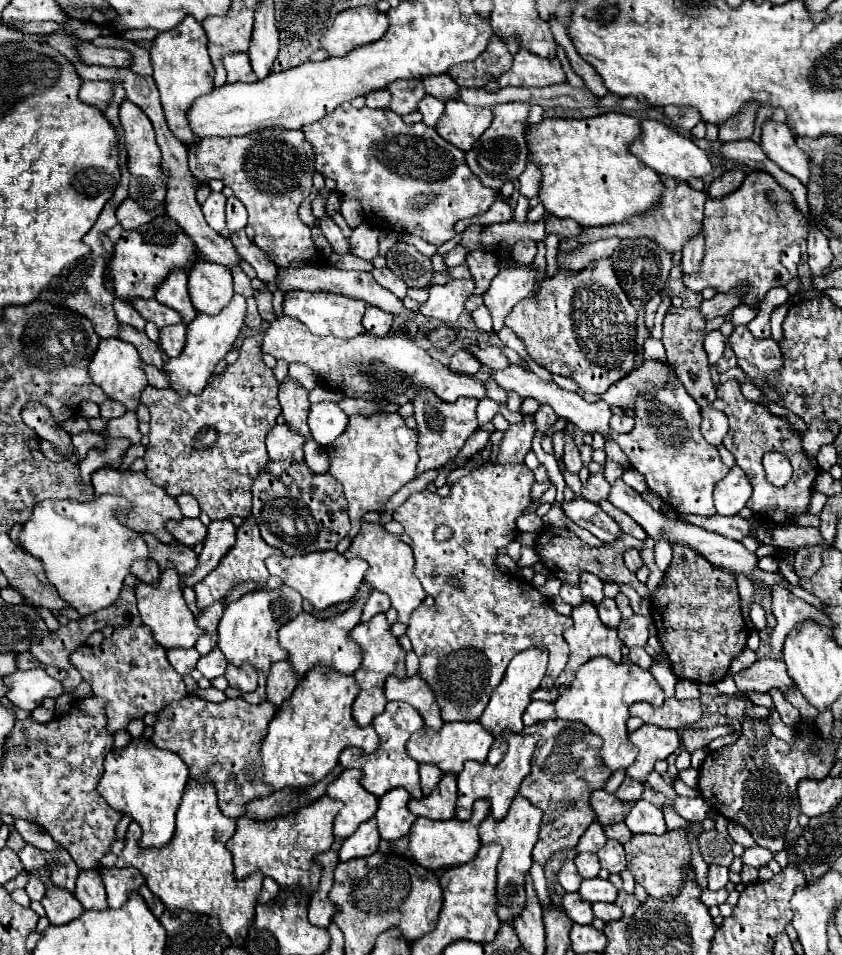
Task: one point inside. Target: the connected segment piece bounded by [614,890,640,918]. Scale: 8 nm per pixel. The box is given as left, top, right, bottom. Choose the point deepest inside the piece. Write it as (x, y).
(628, 903)

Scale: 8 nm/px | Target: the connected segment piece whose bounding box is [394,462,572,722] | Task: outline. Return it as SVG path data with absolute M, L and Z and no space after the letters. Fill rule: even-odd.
M492 464L472 470L468 476L452 484L448 496L440 496L430 490L412 494L398 510L394 510L394 520L404 526L404 532L412 538L414 552L414 574L422 582L426 594L436 600L434 608L416 608L408 624L408 638L414 646L414 652L420 660L418 674L434 690L436 702L442 710L444 722L476 722L484 708L490 702L490 694L504 678L508 662L526 648L546 648L549 660L546 676L542 679L542 688L550 690L554 680L560 676L568 662L568 644L562 638L562 632L572 624L570 616L558 614L548 598L544 598L530 582L518 580L512 574L504 574L494 564L498 548L510 544L518 530L516 520L532 506L530 488L534 484L534 472L524 464ZM438 526L448 526L452 536L446 542L436 542L434 532ZM448 576L462 580L462 588L456 588L448 582Z

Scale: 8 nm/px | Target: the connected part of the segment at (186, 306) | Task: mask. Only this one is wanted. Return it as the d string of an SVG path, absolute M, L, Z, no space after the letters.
M170 272L170 276L166 278L166 284L162 284L162 288L158 288L158 294L154 298L158 302L166 304L168 308L180 312L182 322L190 324L198 312L192 306L186 284L188 284L188 272Z

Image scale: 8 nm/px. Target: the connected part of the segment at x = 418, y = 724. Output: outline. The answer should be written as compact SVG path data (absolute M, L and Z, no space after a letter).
M388 702L386 710L372 720L372 726L374 726L376 734L380 736L378 750L372 752L370 756L366 756L360 748L346 748L340 754L340 766L342 768L358 768L362 772L362 782L360 782L362 788L368 790L370 794L374 794L376 798L384 796L392 788L402 786L402 788L406 788L410 792L410 796L414 800L422 800L418 762L414 762L406 754L406 742L408 742L408 738L416 730L420 730L424 726L422 716L418 712L414 712L414 708L410 704L406 704L406 702Z

